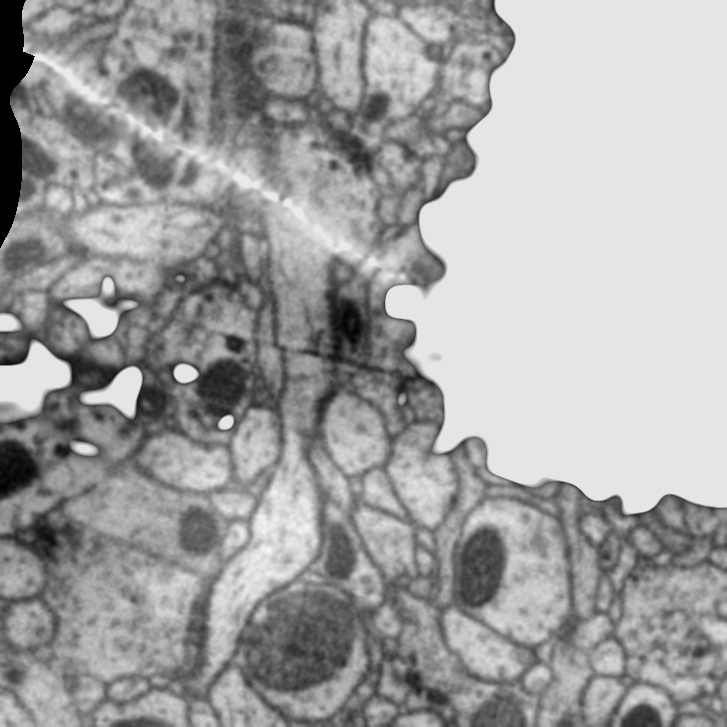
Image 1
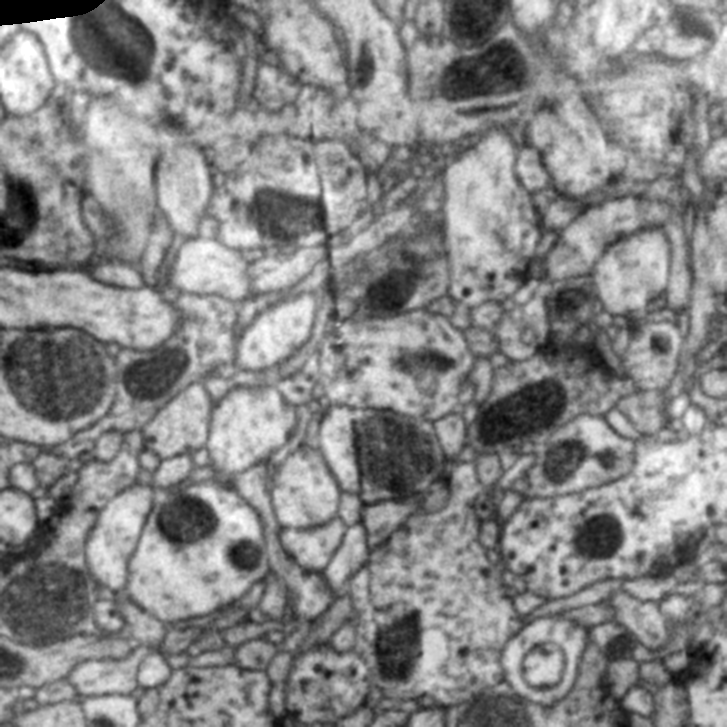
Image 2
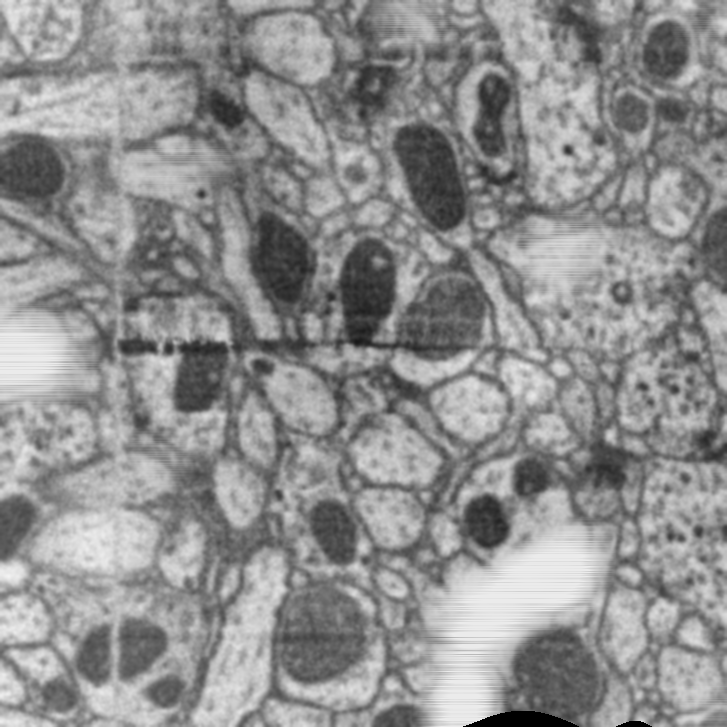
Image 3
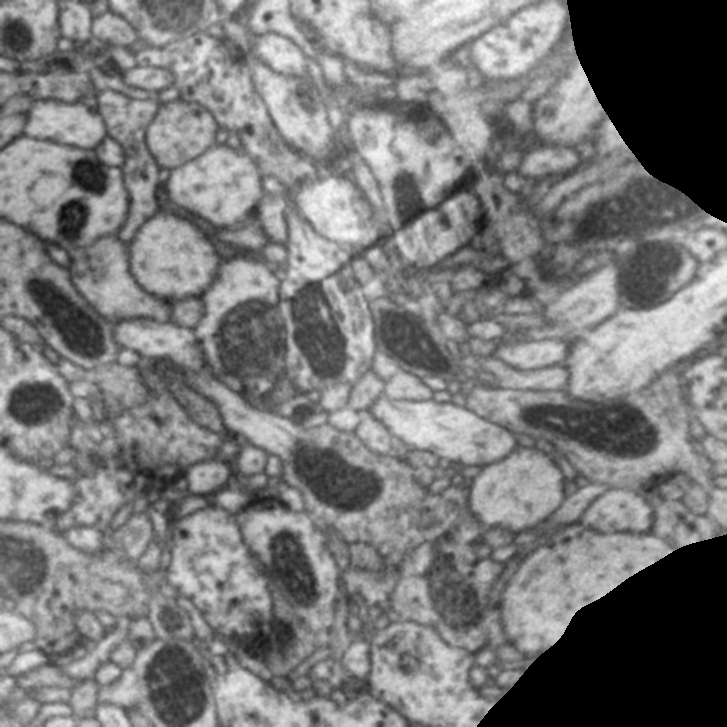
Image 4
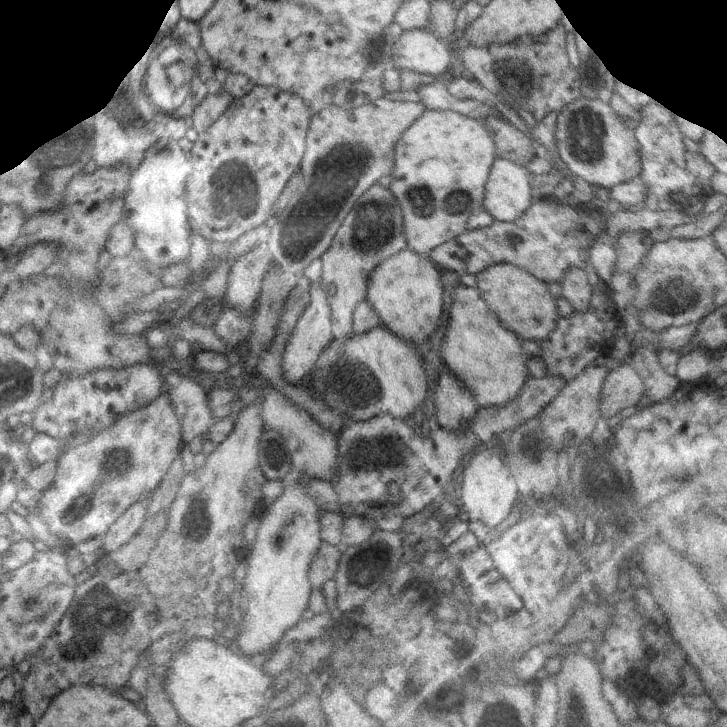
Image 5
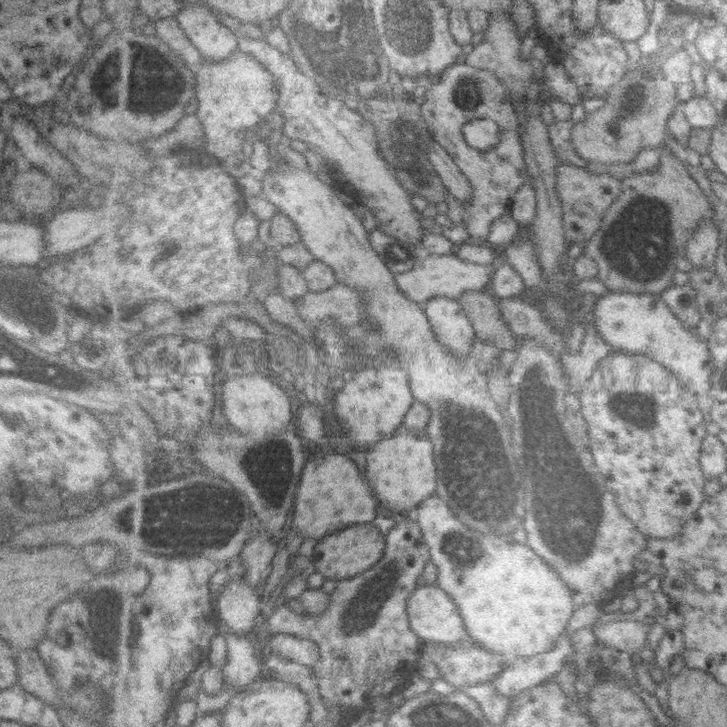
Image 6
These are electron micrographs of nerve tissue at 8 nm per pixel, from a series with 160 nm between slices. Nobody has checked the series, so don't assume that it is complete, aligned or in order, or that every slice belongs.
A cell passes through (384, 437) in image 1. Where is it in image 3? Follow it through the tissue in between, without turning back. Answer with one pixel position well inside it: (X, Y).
(305, 401)

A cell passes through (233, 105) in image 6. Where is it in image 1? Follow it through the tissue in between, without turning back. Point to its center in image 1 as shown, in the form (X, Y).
(400, 75)

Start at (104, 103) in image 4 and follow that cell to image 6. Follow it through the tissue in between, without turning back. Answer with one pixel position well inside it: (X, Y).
(368, 651)

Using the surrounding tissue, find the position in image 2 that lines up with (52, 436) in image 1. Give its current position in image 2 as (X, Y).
(163, 81)

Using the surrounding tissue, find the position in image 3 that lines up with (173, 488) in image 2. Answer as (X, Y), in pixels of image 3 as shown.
(461, 531)

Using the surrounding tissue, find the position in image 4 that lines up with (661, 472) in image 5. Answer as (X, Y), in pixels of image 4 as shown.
(359, 0)

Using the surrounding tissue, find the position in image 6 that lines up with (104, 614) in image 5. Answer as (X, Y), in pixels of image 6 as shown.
(357, 63)

